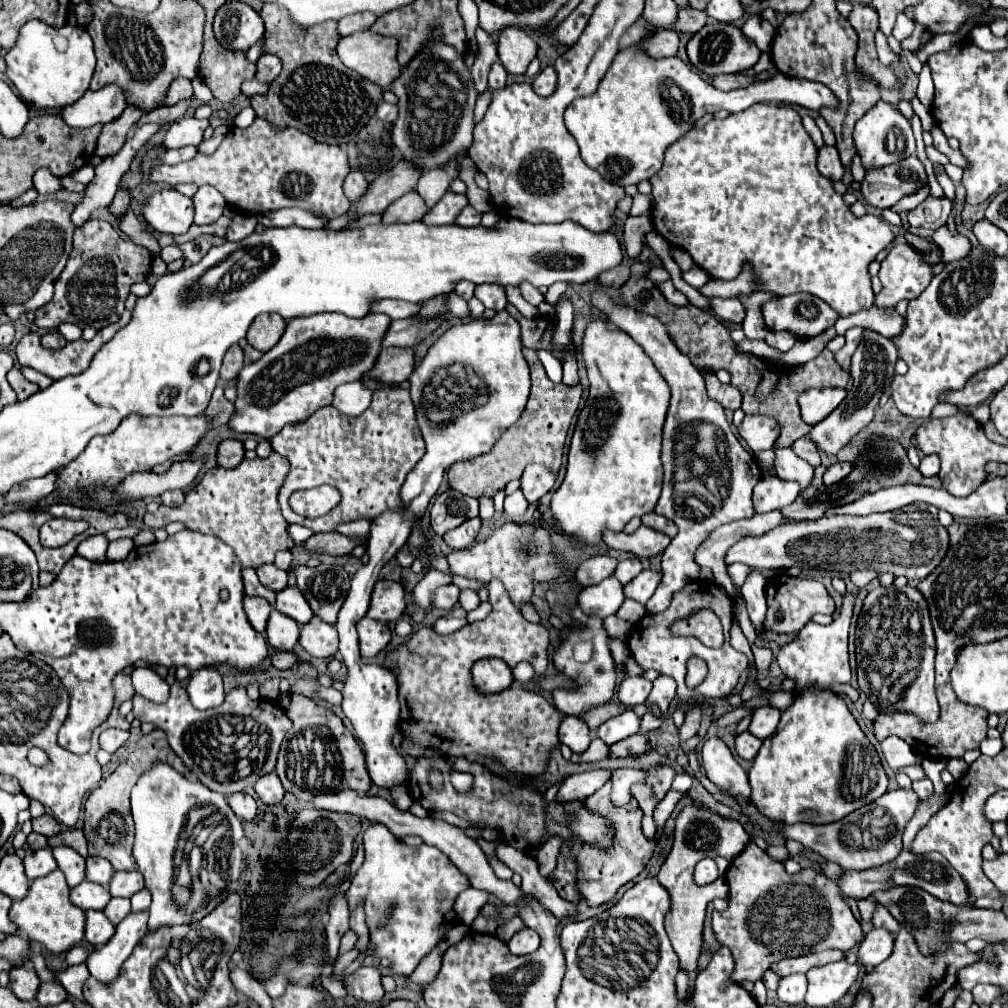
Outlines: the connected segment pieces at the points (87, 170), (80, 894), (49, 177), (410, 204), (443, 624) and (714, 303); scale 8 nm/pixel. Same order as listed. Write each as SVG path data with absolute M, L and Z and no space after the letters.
M87 163L87 165L84 165L81 169L74 172L72 177L76 181L88 185L94 178L94 167L90 163Z
M83 881L81 885L71 889L71 903L81 907L83 911L89 911L89 909L101 911L109 903L109 899L111 899L109 891L99 883Z
M41 167L41 169L35 173L35 177L33 177L33 187L35 187L41 195L57 193L59 189L63 189L61 177L55 177L47 167Z
M409 191L403 197L399 197L397 201L393 201L385 211L383 211L383 221L385 225L391 223L409 223L409 221L421 221L423 215L429 209L425 207L423 199L419 197L417 191Z
M441 617L435 621L433 625L433 631L439 633L439 635L447 635L451 631L457 631L461 629L463 625L467 625L467 619L455 619L455 617Z
M711 299L711 307L723 323L741 323L745 317L745 309L737 299Z

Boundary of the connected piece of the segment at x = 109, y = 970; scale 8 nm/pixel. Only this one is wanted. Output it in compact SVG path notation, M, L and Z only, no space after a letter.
M147 911L143 913L129 913L117 927L115 935L105 943L101 949L95 949L89 959L89 971L91 977L95 977L101 983L113 983L123 967L123 963L129 959L133 947L145 937L147 933Z

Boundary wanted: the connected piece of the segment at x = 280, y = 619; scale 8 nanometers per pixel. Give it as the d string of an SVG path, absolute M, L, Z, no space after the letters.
M273 609L267 621L265 635L267 635L267 643L273 649L291 651L299 639L299 623Z

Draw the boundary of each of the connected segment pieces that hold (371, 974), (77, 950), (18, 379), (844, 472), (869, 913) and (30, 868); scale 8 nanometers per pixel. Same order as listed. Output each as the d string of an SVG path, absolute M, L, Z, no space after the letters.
M361 967L357 973L351 973L343 979L347 993L357 1001L365 1005L379 1003L385 997L385 991L381 987L381 973L377 967Z
M79 945L71 947L69 953L67 953L67 963L69 963L69 965L79 965L79 963L83 963L85 959L87 959L87 949L83 949L83 947L79 947Z
M11 369L11 371L9 371L9 375L7 375L7 381L9 381L9 383L11 383L11 387L15 389L15 393L17 393L17 399L19 399L19 401L23 401L23 399L27 399L27 397L31 397L33 393L37 393L37 391L39 391L39 385L35 385L35 383L27 381L27 379L21 375L21 371L19 371L19 369Z
M837 461L837 463L833 463L833 465L825 471L823 483L825 483L825 485L833 485L833 483L845 479L845 477L849 475L849 471L851 471L851 463L849 463L849 461Z
M859 899L859 911L863 921L871 921L875 909L877 909L877 903L873 899Z
M37 849L37 851L29 851L23 859L25 865L25 875L29 881L43 877L47 873L51 873L53 869L57 869L57 863L51 855L51 849Z

